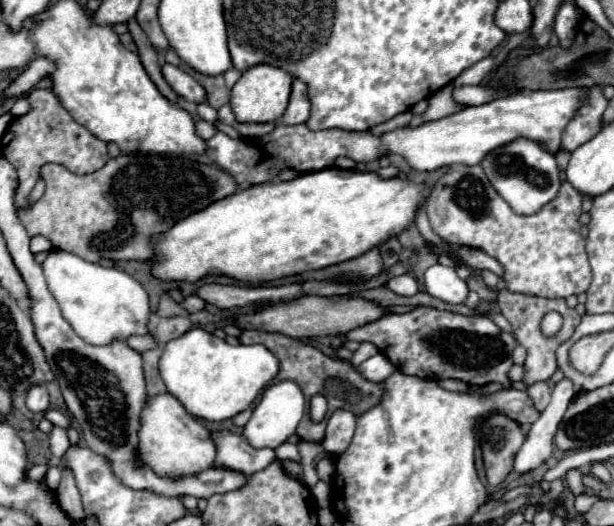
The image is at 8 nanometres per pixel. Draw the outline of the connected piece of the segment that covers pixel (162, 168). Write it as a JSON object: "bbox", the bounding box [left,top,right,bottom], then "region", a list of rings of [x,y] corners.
{"bbox":[19,155,239,263],"region":[[[119,155],[87,175],[75,175],[63,165],[47,163],[41,177],[47,185],[43,197],[31,209],[19,211],[27,233],[31,237],[43,235],[55,249],[77,253],[91,263],[101,259],[151,261],[155,235],[239,189],[223,169],[191,161],[185,155]]]}

